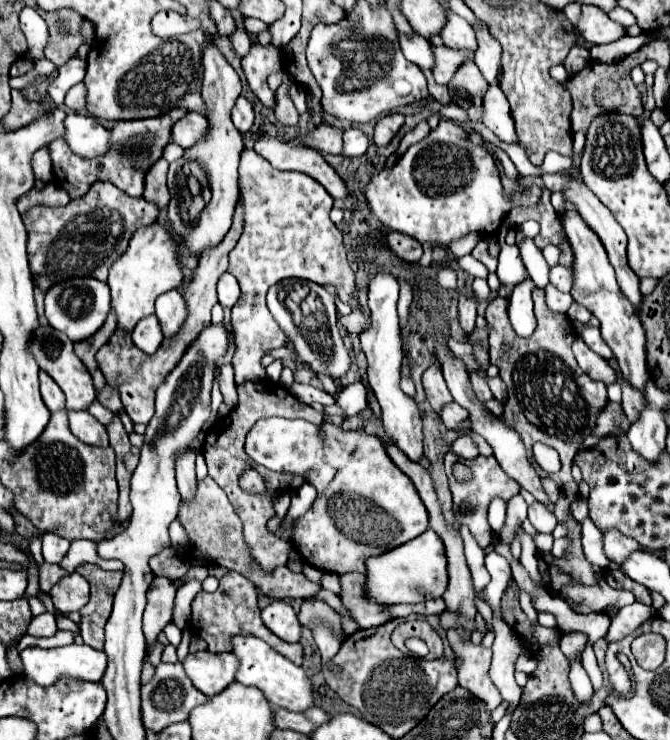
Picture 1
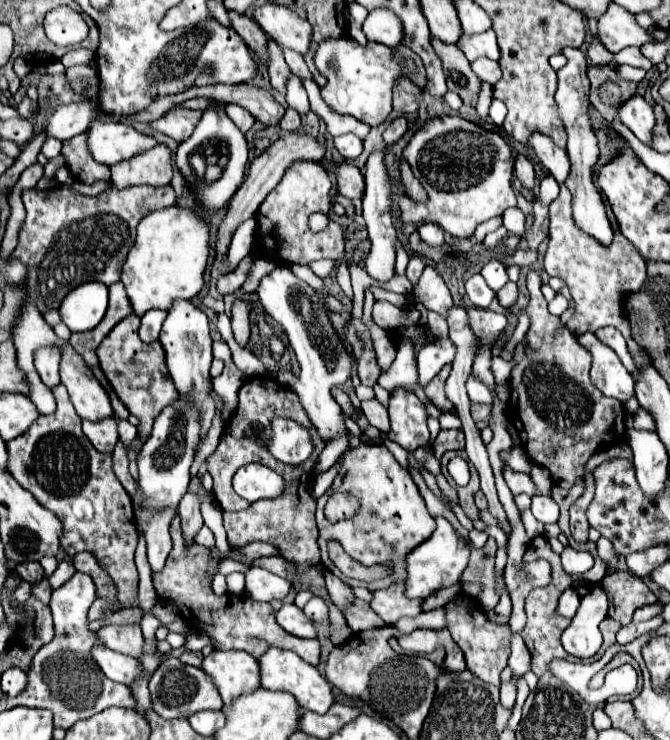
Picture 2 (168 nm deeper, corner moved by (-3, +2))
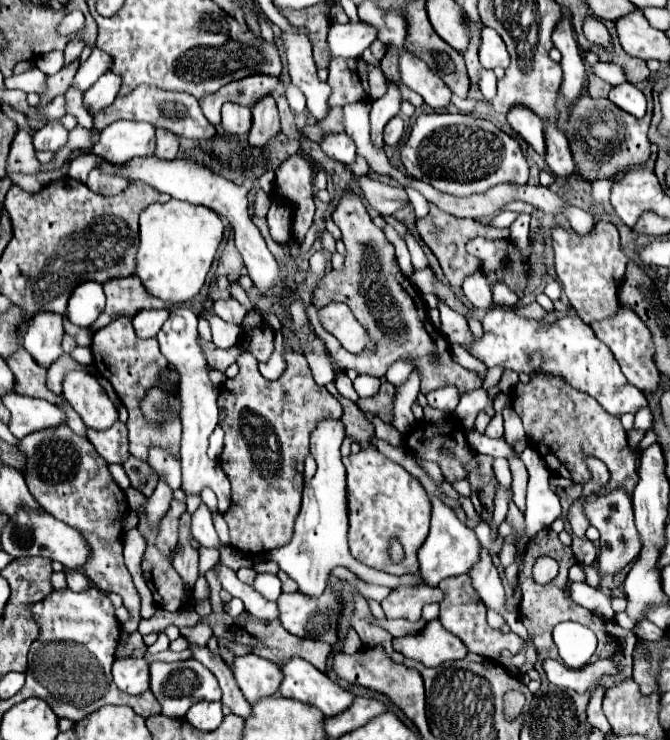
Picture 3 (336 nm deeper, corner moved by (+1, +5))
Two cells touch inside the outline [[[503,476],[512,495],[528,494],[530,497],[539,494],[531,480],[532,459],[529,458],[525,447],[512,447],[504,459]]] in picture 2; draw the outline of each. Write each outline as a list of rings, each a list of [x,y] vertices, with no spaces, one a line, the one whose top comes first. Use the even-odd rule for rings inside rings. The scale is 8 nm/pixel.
[[[512,447],[504,459],[505,463],[509,468],[514,469],[515,471],[524,472],[524,474],[530,474],[532,465],[532,459],[529,458],[525,447]]]
[[[504,463],[503,467],[503,476],[506,485],[512,491],[512,495],[528,494],[528,496],[534,497],[534,495],[539,494],[530,475],[515,471],[509,468],[506,463]]]

